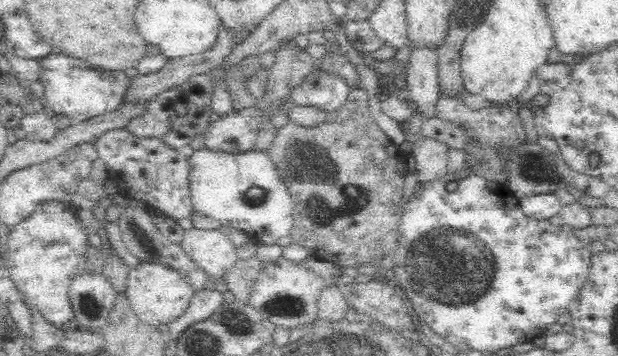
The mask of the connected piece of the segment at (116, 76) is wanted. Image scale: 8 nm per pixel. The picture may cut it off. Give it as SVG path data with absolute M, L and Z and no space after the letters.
M51 54L43 62L43 73L39 81L44 85L44 105L47 112L69 118L73 123L87 122L107 113L117 112L127 102L132 78L124 71L99 70L83 60L65 55Z

